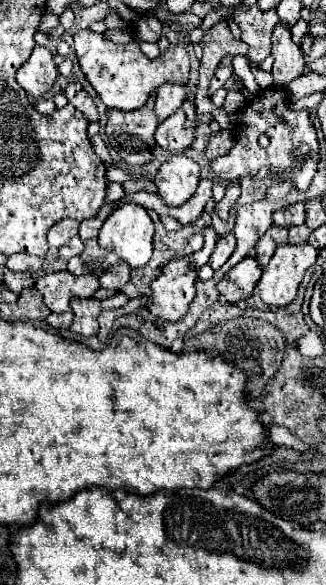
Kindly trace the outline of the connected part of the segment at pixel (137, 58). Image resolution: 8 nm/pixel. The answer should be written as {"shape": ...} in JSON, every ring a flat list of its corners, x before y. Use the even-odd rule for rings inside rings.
{"shape":[[88,29,78,31,74,35,74,41,76,41,74,49,76,49,78,65,108,109,134,111,134,109,144,107,150,93,154,89,158,89,160,85,188,83,190,63,188,63,188,51,182,45,172,43,158,59,148,59,140,51,138,43,132,41,128,45,118,45,118,43,110,41,108,37,88,31]]}

